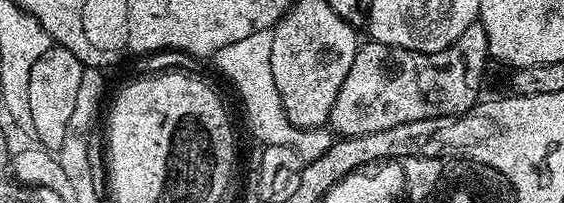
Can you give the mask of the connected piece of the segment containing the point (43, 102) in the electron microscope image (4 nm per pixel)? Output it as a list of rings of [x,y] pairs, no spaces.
[[[50,45],[47,53],[31,65],[27,81],[27,94],[31,104],[32,138],[47,151],[60,151],[67,137],[67,124],[71,122],[71,113],[75,113],[75,101],[79,94],[79,84],[83,81],[85,64],[71,53],[71,49]]]

